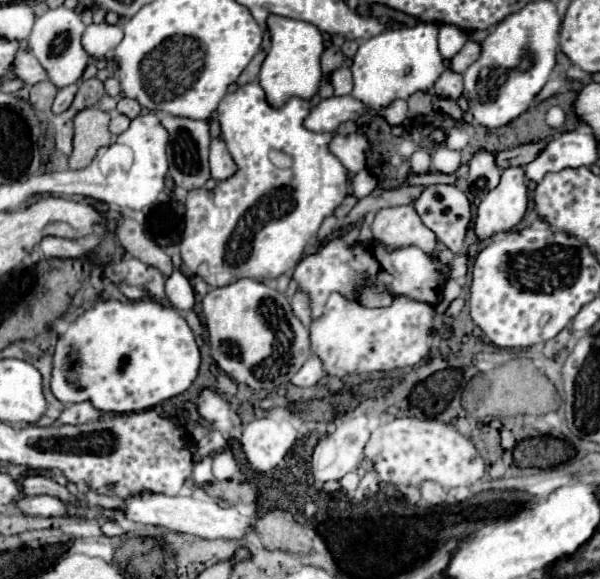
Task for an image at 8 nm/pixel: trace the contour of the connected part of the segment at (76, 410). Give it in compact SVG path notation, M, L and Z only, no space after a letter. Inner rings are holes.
M79 402L79 404L65 406L65 410L57 418L57 424L85 424L85 422L97 420L99 416L101 414L91 404Z

